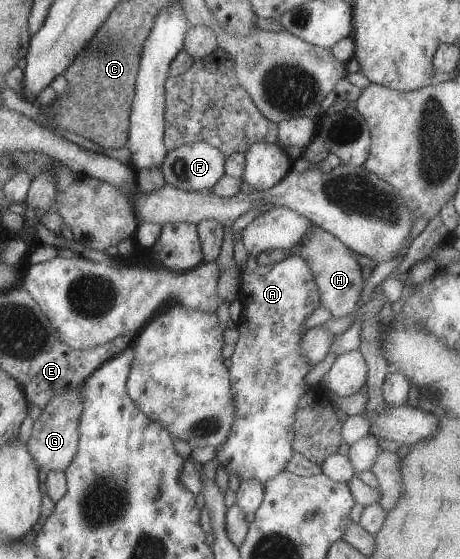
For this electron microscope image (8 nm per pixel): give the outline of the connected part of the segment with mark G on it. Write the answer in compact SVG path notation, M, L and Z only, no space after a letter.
M82 385L68 390L66 394L52 396L48 404L41 408L38 420L33 422L31 435L27 440L27 449L36 462L38 468L44 473L50 471L63 471L76 454L78 442L78 420L82 412Z

